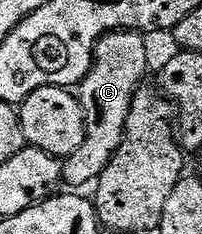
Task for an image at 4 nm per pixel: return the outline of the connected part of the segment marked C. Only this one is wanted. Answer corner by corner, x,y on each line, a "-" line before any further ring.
115,30
97,41
97,47
93,49
93,66
79,87
85,121
83,144
75,148
75,152
71,152
63,162
63,182
66,187
92,187
103,168
107,168
111,156
115,156
125,135
131,100
139,89
137,81
149,66
149,50
141,38
144,37
136,30

